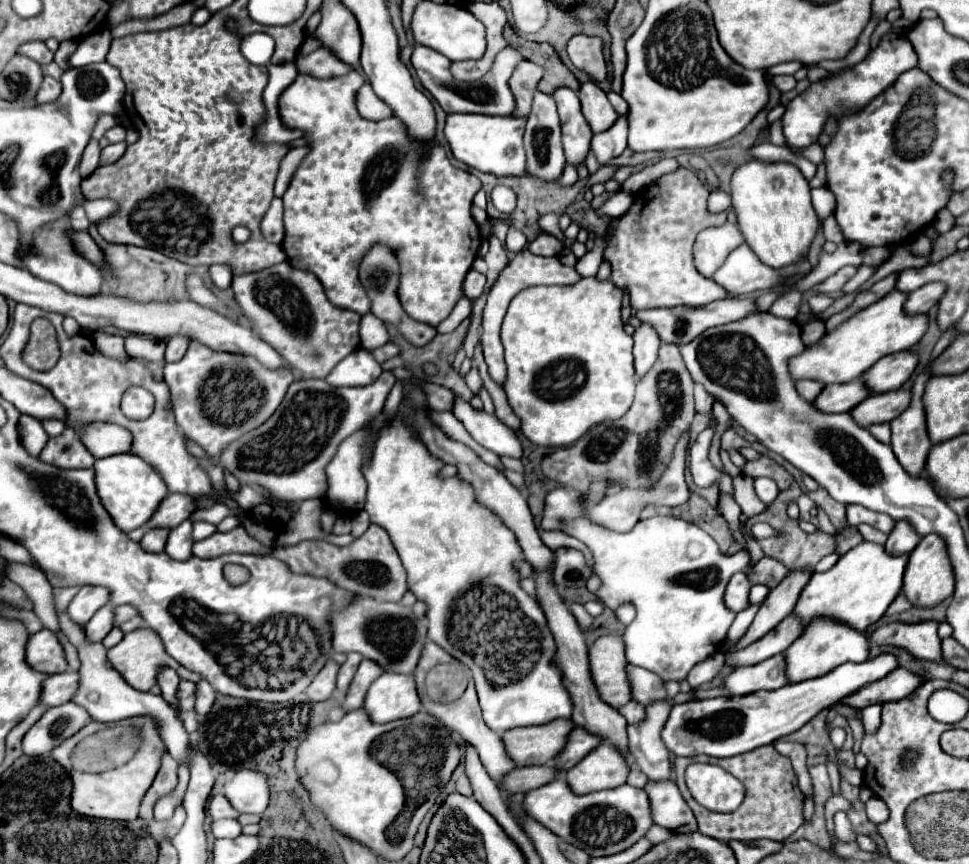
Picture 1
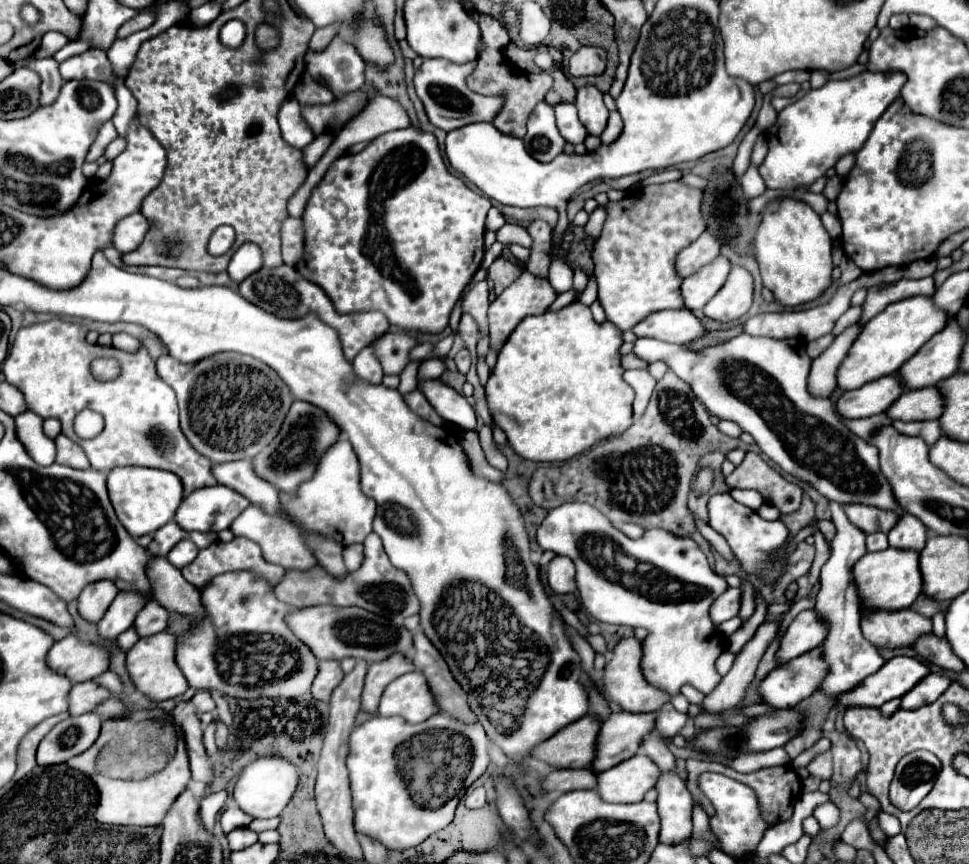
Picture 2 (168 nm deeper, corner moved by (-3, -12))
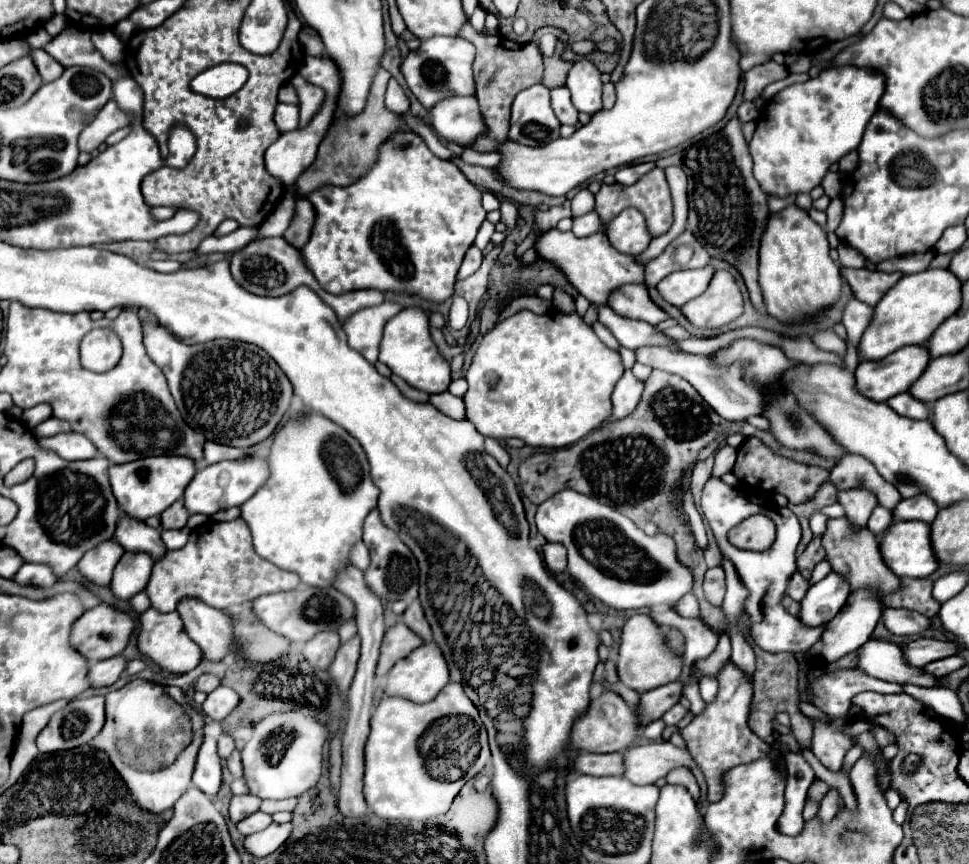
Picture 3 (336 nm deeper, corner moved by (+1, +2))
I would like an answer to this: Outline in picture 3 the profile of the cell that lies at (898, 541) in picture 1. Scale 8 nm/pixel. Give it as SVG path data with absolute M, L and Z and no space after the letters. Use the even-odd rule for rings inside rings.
M913 496L911 500L901 500L895 506L893 518L895 520L923 520L933 522L935 514L939 512L937 504L929 496Z

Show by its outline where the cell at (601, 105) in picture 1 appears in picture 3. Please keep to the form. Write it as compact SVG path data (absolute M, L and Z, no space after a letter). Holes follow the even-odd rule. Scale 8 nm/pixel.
M581 58L573 64L567 76L567 88L571 90L571 100L579 112L593 114L603 108L601 86L601 72L591 60Z

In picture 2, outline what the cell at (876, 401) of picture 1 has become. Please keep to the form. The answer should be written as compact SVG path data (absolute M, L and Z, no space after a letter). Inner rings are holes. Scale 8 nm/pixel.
M921 388L921 390L907 390L897 400L895 406L889 406L885 412L891 420L915 422L915 420L937 420L943 412L943 398L939 390Z

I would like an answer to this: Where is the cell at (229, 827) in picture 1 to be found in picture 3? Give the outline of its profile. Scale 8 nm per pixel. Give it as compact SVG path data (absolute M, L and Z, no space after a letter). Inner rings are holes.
M255 812L255 816L251 816L251 818L243 820L243 822L239 822L239 824L237 824L237 830L239 830L241 834L249 836L249 834L255 834L255 832L265 830L265 828L267 828L267 824L271 824L271 822L273 822L271 814L265 814L265 812Z

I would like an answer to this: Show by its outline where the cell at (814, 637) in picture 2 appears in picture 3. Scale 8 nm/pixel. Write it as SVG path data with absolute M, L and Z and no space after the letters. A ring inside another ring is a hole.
M831 572L821 582L813 584L801 602L801 622L807 626L819 626L833 620L851 594L849 580L843 574Z

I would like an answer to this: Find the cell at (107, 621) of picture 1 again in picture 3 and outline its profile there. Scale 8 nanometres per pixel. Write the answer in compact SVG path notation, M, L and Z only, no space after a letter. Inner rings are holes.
M125 552L115 566L111 590L119 600L131 600L141 592L151 576L153 558L145 552Z

